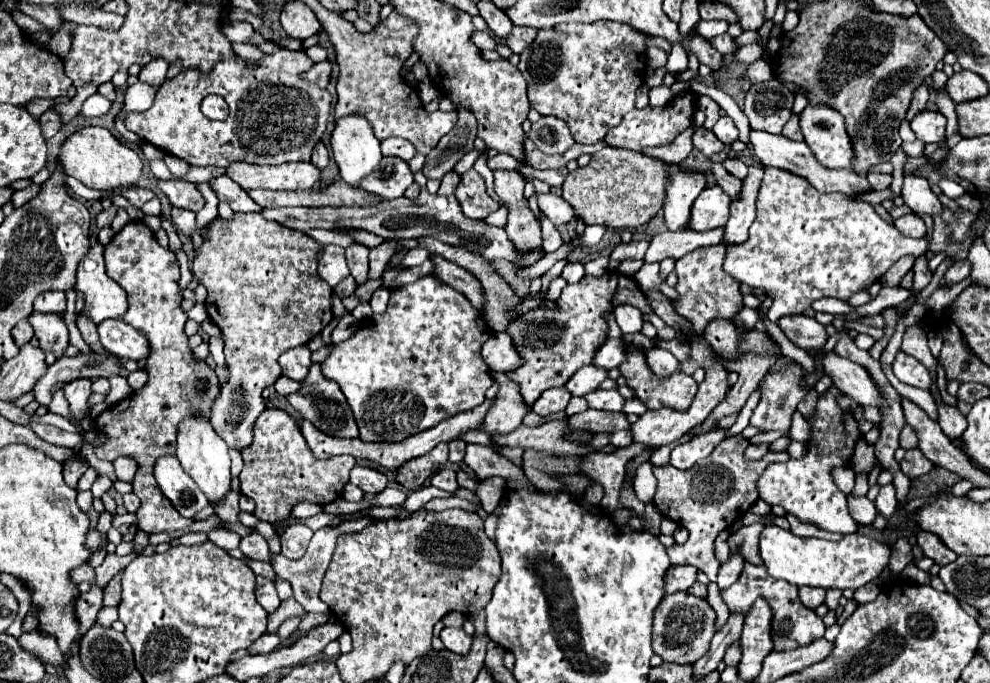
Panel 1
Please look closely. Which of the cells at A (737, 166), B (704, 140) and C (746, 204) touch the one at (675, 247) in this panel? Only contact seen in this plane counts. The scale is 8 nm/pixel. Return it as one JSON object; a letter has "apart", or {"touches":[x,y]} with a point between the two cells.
{"A":"apart","B":"apart","C":{"touches":[723,234]}}

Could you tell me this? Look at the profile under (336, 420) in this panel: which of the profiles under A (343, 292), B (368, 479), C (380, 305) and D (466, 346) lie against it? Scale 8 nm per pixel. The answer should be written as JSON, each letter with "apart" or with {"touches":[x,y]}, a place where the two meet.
{"A":"apart","B":"apart","C":"apart","D":{"touches":[344,396]}}

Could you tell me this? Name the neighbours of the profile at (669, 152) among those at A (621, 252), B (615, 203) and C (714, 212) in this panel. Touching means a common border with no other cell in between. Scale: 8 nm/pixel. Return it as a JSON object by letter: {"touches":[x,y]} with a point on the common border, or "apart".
{"A":"apart","B":{"touches":[656,157]},"C":"apart"}

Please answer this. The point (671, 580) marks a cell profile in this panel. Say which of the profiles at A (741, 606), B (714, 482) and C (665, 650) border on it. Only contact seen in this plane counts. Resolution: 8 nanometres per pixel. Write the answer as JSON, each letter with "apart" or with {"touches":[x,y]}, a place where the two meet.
{"A":"apart","B":{"touches":[686,564]},"C":{"touches":[675,592]}}

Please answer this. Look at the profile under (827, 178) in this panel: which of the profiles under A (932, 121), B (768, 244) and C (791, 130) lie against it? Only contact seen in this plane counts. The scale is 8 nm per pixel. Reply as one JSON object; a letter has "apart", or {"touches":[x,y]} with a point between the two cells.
{"A":"apart","B":{"touches":[808,181]},"C":{"touches":[791,138]}}

